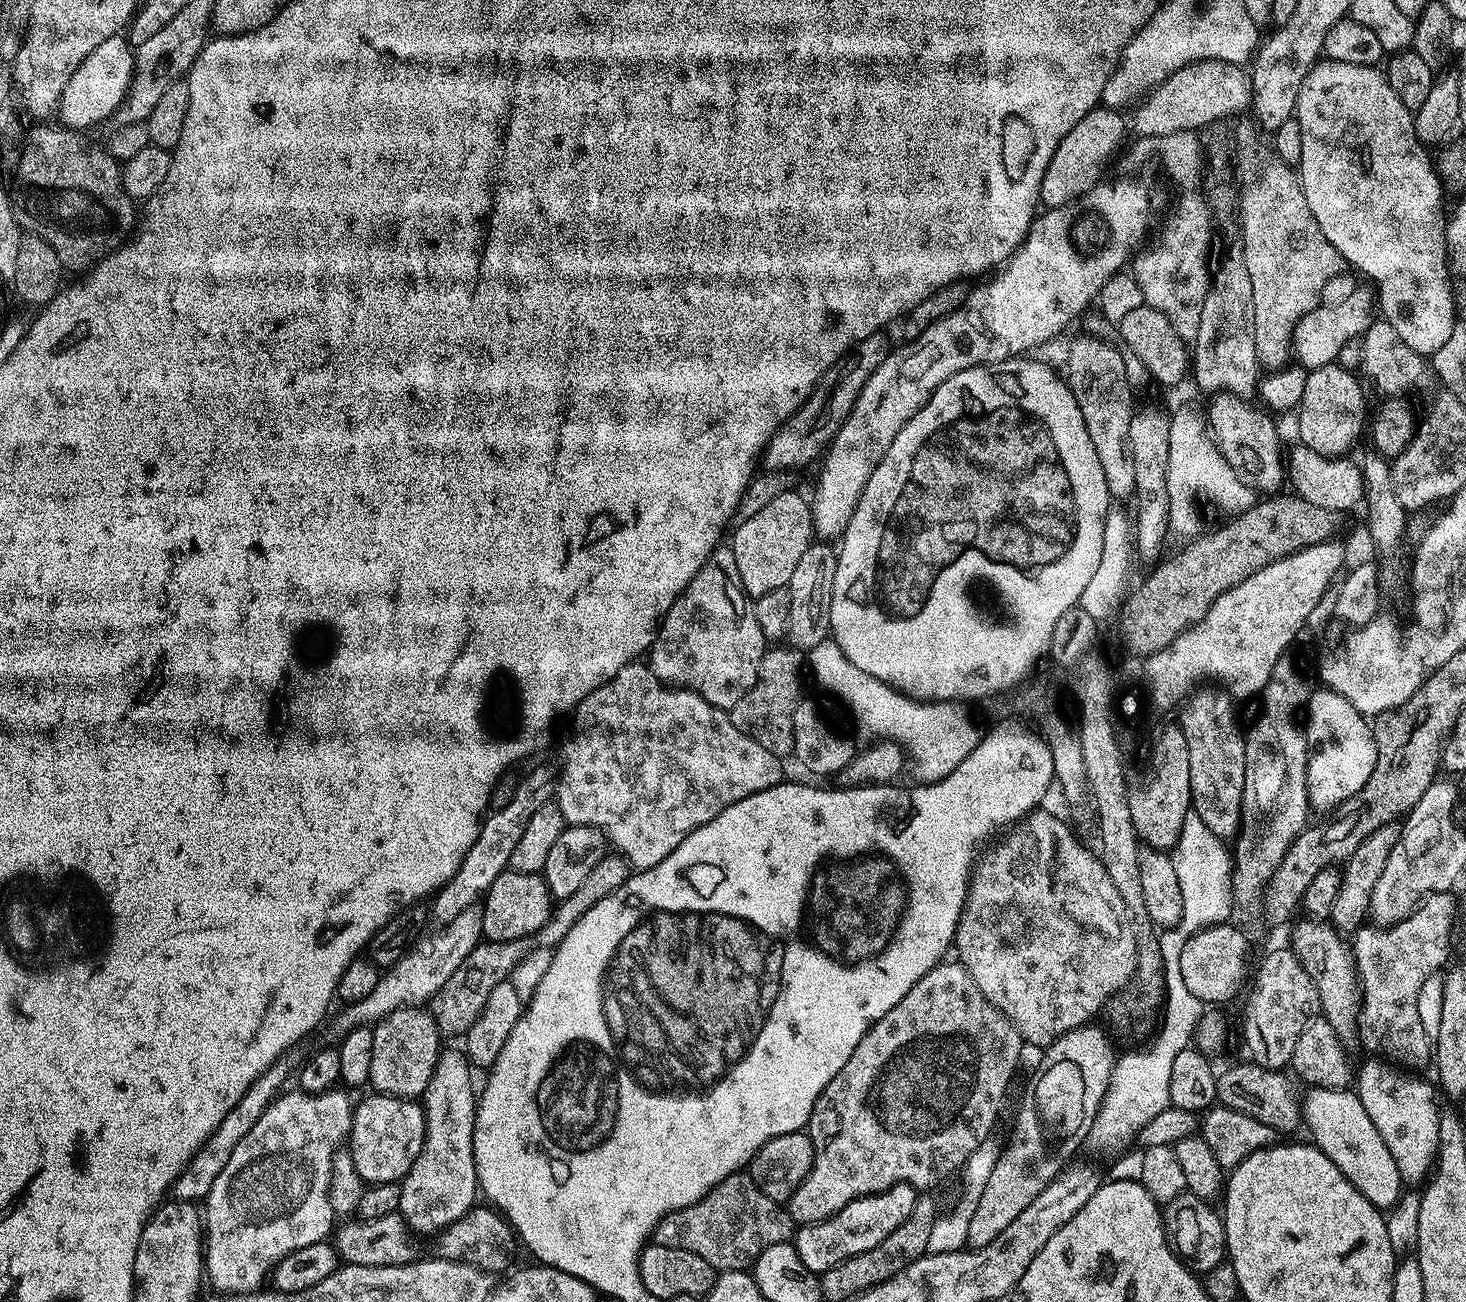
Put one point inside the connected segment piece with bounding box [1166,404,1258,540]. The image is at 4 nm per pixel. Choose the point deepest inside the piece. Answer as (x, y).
(1196, 468)

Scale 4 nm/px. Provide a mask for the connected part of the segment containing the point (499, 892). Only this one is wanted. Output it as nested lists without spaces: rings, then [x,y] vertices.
[[[505,870],[498,874],[482,897],[483,939],[501,944],[523,936],[532,936],[550,919],[553,907],[554,899],[548,891],[543,875]]]

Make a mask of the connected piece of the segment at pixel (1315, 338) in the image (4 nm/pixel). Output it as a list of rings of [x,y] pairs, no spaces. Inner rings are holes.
[[[1357,286],[1354,294],[1346,298],[1346,302],[1339,306],[1326,306],[1321,304],[1312,312],[1307,312],[1296,324],[1292,335],[1291,355],[1295,363],[1305,370],[1321,368],[1327,364],[1336,363],[1338,350],[1350,342],[1350,338],[1361,338],[1374,319],[1374,296],[1364,289],[1364,286]]]

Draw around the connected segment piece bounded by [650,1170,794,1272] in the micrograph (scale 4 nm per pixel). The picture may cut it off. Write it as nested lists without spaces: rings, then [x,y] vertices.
[[[741,1170],[718,1182],[718,1186],[710,1189],[698,1202],[666,1214],[652,1229],[650,1240],[658,1246],[670,1246],[674,1250],[690,1250],[690,1254],[698,1254],[698,1258],[710,1262],[710,1266],[720,1272],[743,1272],[755,1265],[762,1250],[767,1250],[770,1246],[787,1244],[793,1236],[794,1225],[788,1216],[787,1207],[779,1200],[766,1198],[766,1194],[758,1190],[758,1186],[747,1171]]]

